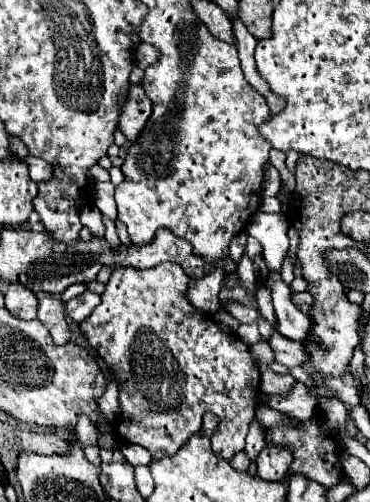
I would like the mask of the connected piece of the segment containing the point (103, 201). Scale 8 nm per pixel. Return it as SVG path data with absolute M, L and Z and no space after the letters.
M98 182L94 186L94 204L110 220L116 220L116 202L114 202L114 184L112 182Z

